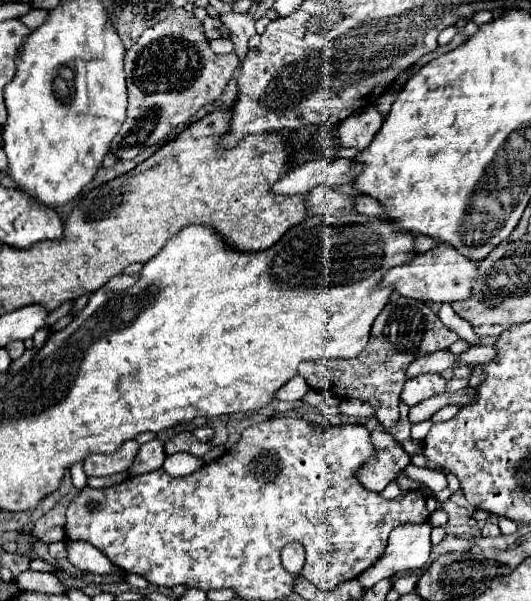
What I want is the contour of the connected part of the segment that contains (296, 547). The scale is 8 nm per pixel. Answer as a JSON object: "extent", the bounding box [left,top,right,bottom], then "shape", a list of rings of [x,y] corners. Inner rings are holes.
{"extent":[281,542,305,575],"shape":[[[298,542],[286,545],[281,552],[283,567],[290,573],[299,575],[305,562],[305,551]]]}

